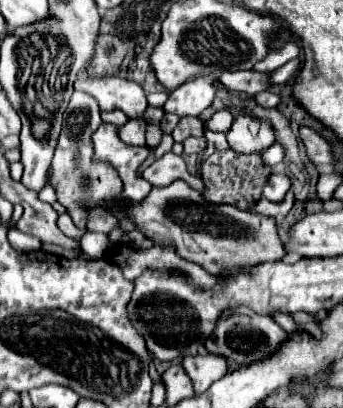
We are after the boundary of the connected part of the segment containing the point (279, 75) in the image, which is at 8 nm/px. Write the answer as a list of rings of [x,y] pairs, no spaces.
[[[294,59],[294,61],[288,61],[286,65],[282,65],[280,69],[276,69],[276,71],[272,71],[270,73],[270,79],[268,79],[268,87],[272,87],[272,85],[282,85],[282,83],[286,83],[294,73],[296,73],[296,69],[298,69],[298,65],[300,65],[300,61],[298,59]]]

